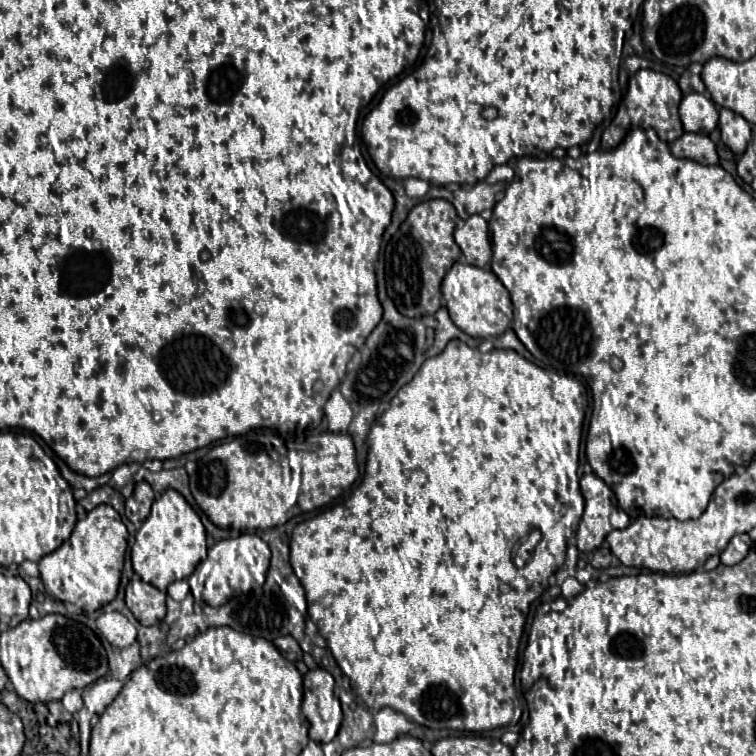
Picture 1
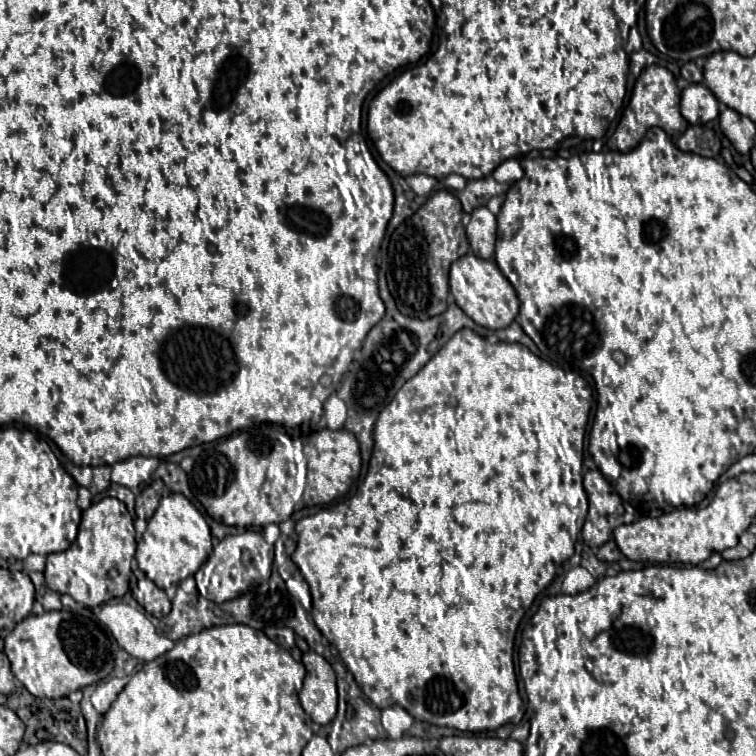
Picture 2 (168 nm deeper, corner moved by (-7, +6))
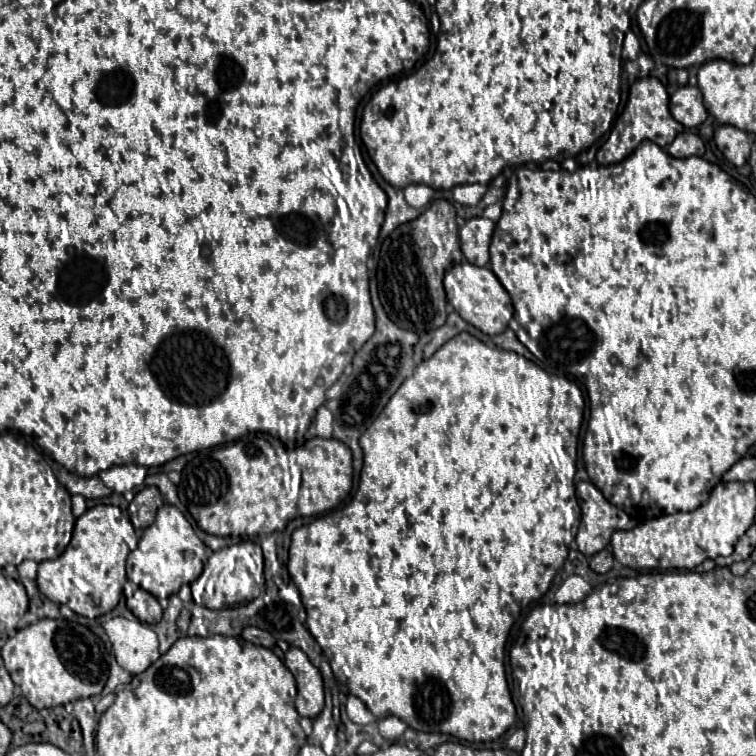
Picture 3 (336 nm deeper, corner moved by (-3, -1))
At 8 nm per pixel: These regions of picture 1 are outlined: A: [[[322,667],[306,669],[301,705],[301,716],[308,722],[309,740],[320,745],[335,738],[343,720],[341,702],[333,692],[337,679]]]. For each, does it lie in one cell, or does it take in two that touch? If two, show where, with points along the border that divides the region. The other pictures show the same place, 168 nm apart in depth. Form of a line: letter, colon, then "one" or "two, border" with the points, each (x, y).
A: one

